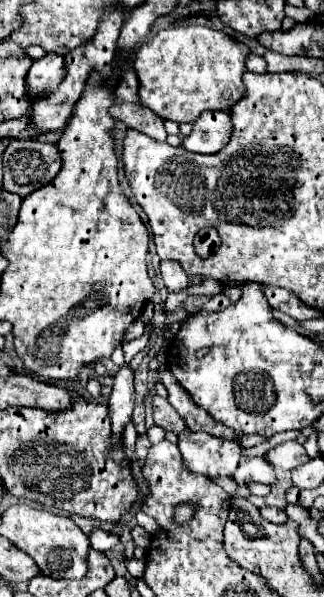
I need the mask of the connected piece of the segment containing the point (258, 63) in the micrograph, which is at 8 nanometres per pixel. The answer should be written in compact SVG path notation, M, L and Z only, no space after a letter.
M248 54L248 58L246 58L246 70L250 70L250 72L264 72L266 70L264 58L256 56L256 54Z

